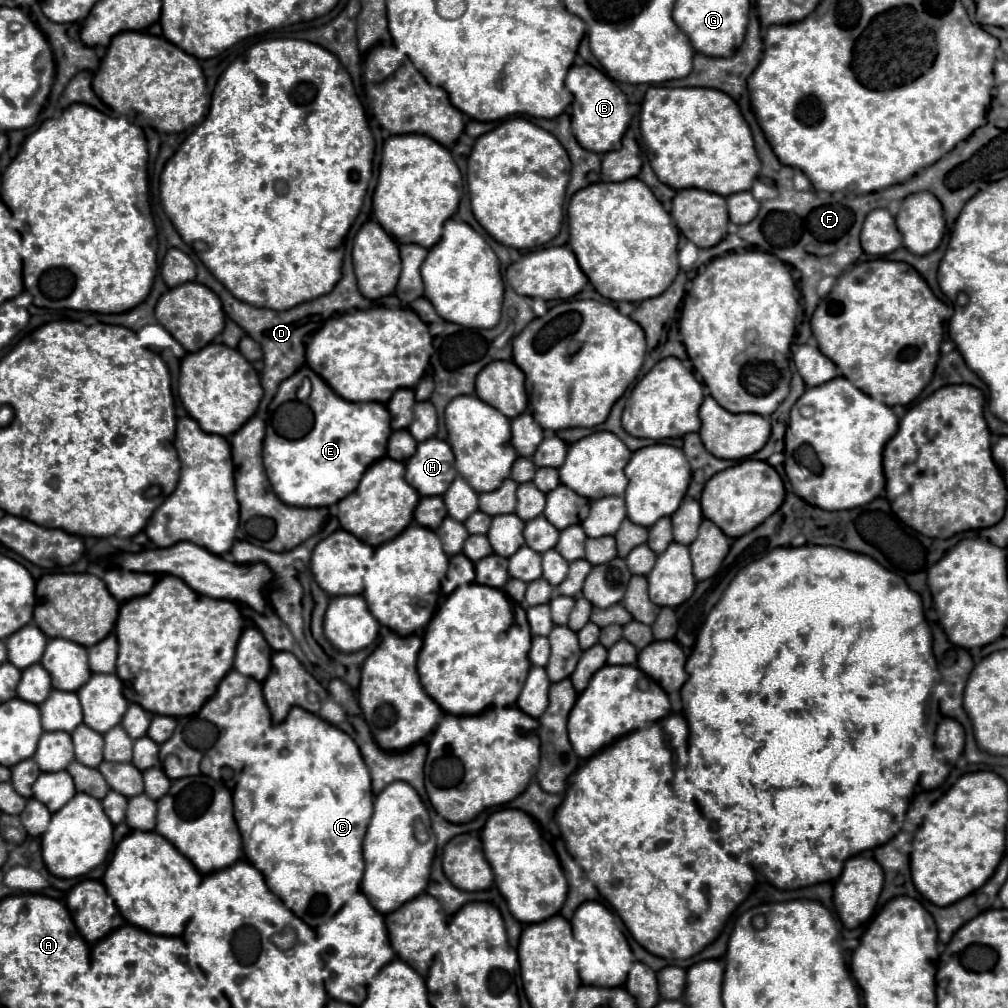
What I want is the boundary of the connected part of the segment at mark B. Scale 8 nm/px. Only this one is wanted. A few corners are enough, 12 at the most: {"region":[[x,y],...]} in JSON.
{"region":[[592,65],[572,67],[572,131],[594,153],[620,147],[628,101]]}

